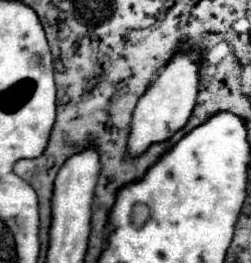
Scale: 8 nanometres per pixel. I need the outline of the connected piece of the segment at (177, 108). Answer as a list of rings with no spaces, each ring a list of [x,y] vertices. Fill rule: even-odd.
[[[177,53],[173,61],[159,73],[153,85],[145,91],[141,101],[133,111],[131,133],[127,141],[127,157],[135,159],[143,155],[153,143],[169,141],[179,129],[183,129],[193,113],[197,101],[197,83],[199,83],[199,55],[195,53]]]

